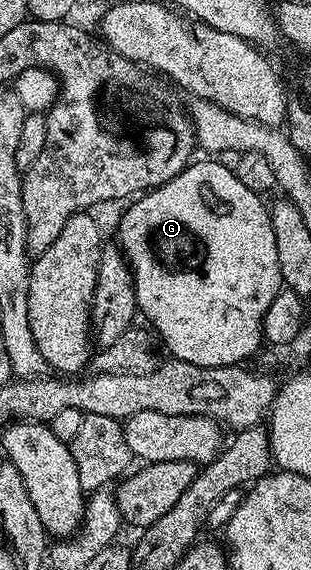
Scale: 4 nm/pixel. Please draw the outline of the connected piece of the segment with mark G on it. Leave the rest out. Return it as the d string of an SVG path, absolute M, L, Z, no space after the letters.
M197 162L186 166L179 176L175 176L167 184L158 186L156 190L142 193L136 199L137 206L145 210L129 210L121 218L117 230L121 233L119 249L125 255L129 269L133 272L133 283L135 284L135 296L137 297L138 311L157 329L159 337L165 341L165 346L170 350L172 357L179 362L190 362L200 366L236 366L244 363L244 358L249 358L260 346L263 346L263 335L261 325L267 308L271 308L271 300L281 289L281 273L279 272L279 252L275 252L275 232L271 228L270 207L264 206L262 195L251 192L243 180L237 178L232 169L229 170L221 162Z

